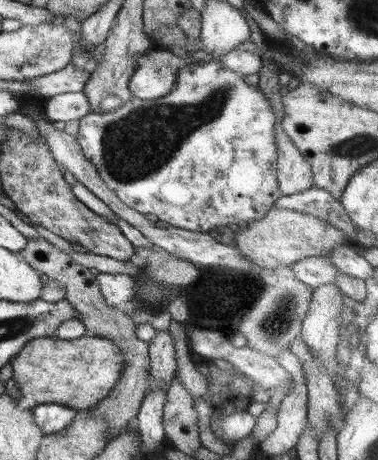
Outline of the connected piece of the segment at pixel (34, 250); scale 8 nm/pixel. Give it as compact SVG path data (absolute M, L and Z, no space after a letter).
M38 237L38 239L28 239L28 245L19 251L18 255L34 270L64 286L66 289L65 299L79 314L79 321L86 329L85 336L108 339L119 348L124 359L121 377L117 379L111 393L98 402L96 407L90 408L94 414L104 414L108 418L108 436L110 440L116 438L126 428L128 422L135 420L136 414L140 410L140 404L145 398L150 363L149 343L136 337L137 323L133 319L124 311L107 305L106 298L100 292L100 284L92 271L75 262L68 253L64 253L44 237Z

